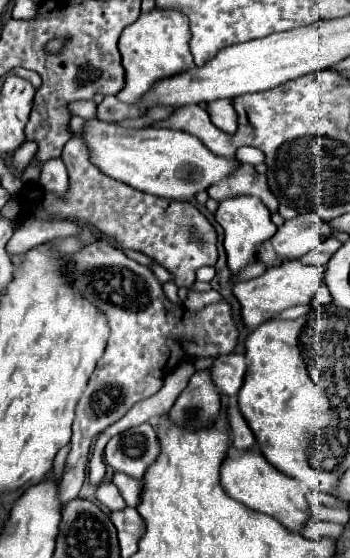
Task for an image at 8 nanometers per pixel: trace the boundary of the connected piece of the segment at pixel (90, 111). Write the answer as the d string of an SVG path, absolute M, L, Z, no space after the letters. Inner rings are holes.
M75 102L75 104L69 106L69 110L71 110L71 114L89 120L89 118L95 118L97 104L95 104L95 102Z

